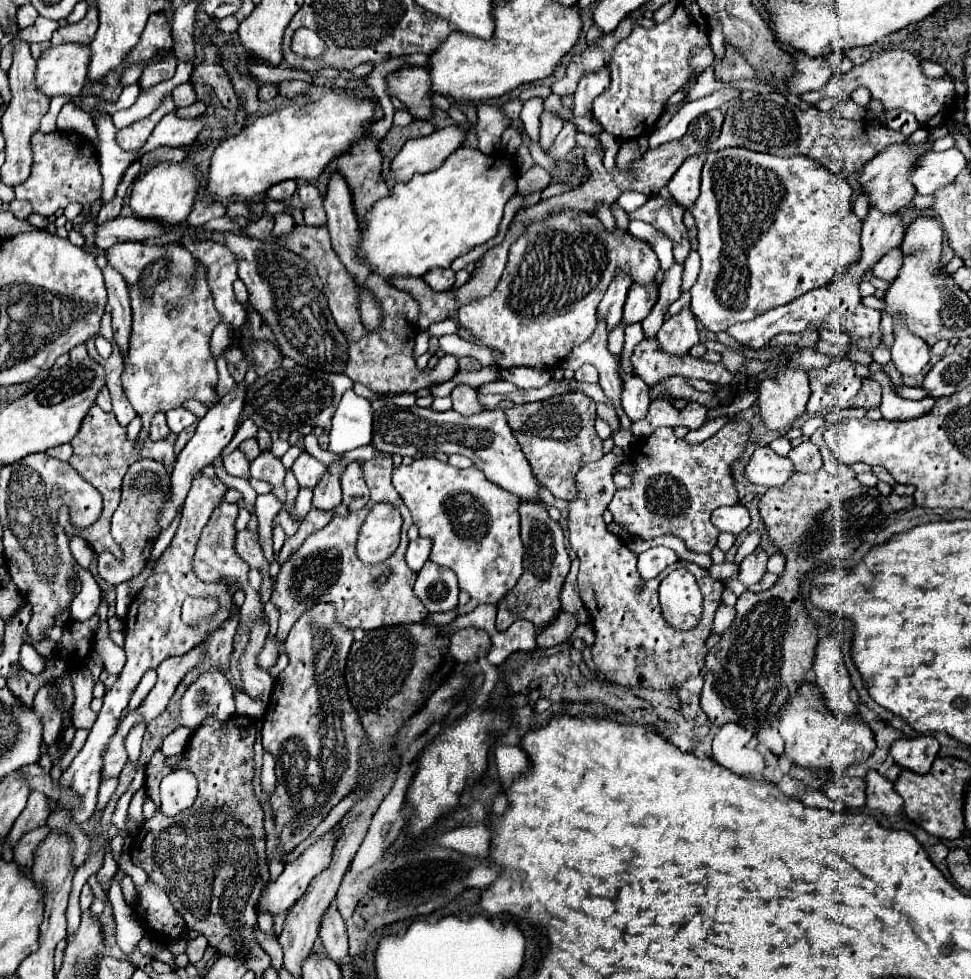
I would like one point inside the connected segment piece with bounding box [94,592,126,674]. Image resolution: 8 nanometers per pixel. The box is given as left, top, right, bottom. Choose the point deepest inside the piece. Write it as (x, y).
(113, 657)

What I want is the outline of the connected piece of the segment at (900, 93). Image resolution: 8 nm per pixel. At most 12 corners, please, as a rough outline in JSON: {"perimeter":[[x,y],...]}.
{"perimeter":[[906,50],[834,76],[800,98],[814,106],[868,88],[884,110],[934,130],[952,116],[954,82],[924,76]]}

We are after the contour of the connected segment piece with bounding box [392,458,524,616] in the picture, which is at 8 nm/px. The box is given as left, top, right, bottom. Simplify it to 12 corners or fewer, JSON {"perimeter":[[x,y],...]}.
{"perimeter":[[396,466],[430,560],[470,602],[522,576],[518,496],[474,466]]}

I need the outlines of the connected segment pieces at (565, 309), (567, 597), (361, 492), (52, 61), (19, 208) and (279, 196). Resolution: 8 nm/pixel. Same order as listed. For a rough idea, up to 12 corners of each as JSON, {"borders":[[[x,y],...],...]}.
{"borders":[[[596,214],[534,220],[496,290],[462,306],[500,368],[550,370],[656,252]],[[570,570],[562,588],[562,610],[576,614],[578,624],[590,616],[578,596],[576,574]],[[360,462],[342,474],[342,502],[348,510],[368,504]],[[52,46],[36,60],[36,86],[80,104],[90,48]],[[26,200],[10,202],[16,218],[26,220],[32,204]],[[296,180],[278,182],[266,194],[272,200],[288,200],[298,188]]]}

